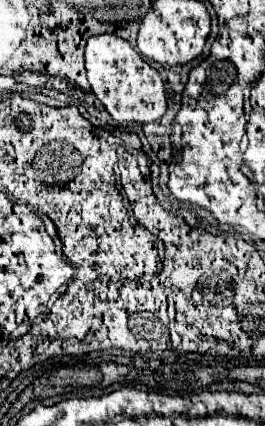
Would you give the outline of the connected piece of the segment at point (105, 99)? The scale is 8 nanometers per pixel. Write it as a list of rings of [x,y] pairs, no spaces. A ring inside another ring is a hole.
[[[103,33],[89,37],[85,47],[85,68],[95,97],[107,107],[115,121],[151,123],[165,113],[167,101],[159,73],[119,35]]]

